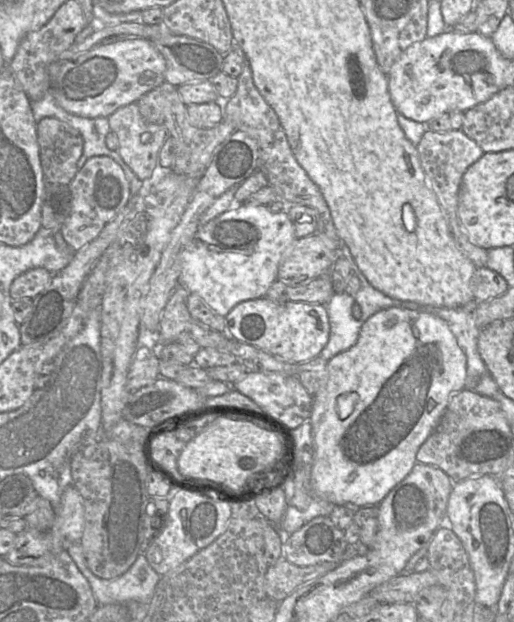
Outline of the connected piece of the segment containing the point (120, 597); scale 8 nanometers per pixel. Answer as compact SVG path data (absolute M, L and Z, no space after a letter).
M139 554L130 569L118 578L112 580L99 579L89 568L83 572L77 566L81 574L88 581L98 605L120 604L128 601L136 601L149 604L161 576L149 565L143 554Z

